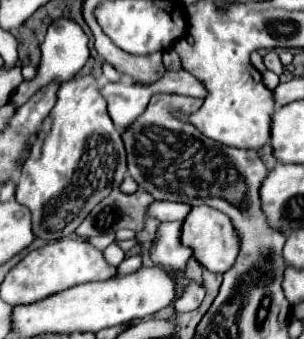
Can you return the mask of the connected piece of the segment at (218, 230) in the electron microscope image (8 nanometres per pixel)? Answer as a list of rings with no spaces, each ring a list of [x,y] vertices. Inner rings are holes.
[[[193,206],[189,216],[183,222],[183,234],[181,234],[181,242],[189,248],[193,248],[193,256],[197,258],[197,262],[201,266],[205,266],[209,272],[219,272],[225,274],[237,260],[239,256],[239,248],[241,248],[241,240],[239,234],[231,222],[231,218],[211,206]]]

